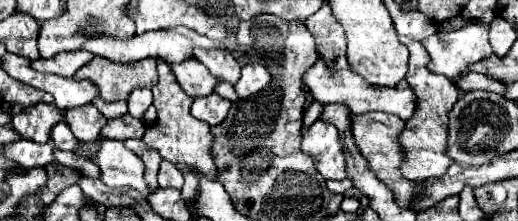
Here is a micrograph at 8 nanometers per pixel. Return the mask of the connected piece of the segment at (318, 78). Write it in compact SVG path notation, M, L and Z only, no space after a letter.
M322 57L316 59L316 63L312 65L312 69L308 69L302 77L304 89L308 91L308 95L322 103L322 105L330 105L330 103L340 103L346 105L352 113L370 113L370 111L382 111L382 113L392 113L398 115L400 119L410 119L414 109L416 109L416 97L412 95L412 89L406 81L400 81L400 85L396 87L376 87L376 85L368 85L360 75L352 73L350 69L340 69L334 71L330 69Z

